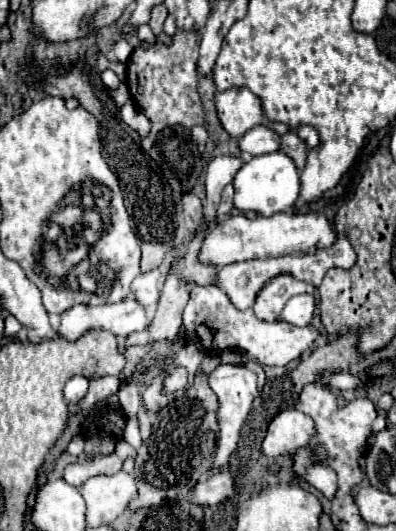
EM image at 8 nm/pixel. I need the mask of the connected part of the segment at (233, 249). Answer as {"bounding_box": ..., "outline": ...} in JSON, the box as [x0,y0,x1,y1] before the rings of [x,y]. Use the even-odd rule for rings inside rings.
{"bounding_box":[200,212,340,266],"outline":[[[284,212],[272,218],[246,218],[246,216],[230,216],[224,222],[210,228],[200,260],[204,264],[214,266],[226,266],[232,262],[242,260],[254,260],[254,258],[274,258],[274,256],[304,256],[312,254],[316,250],[326,250],[336,244],[340,234],[334,228],[334,222],[330,222],[320,212],[308,212],[308,214],[296,214],[296,212]]]}

